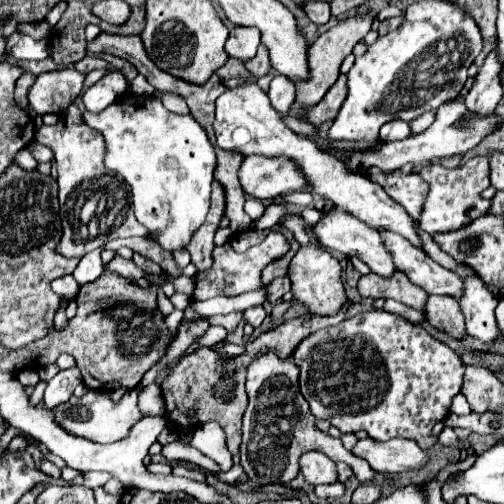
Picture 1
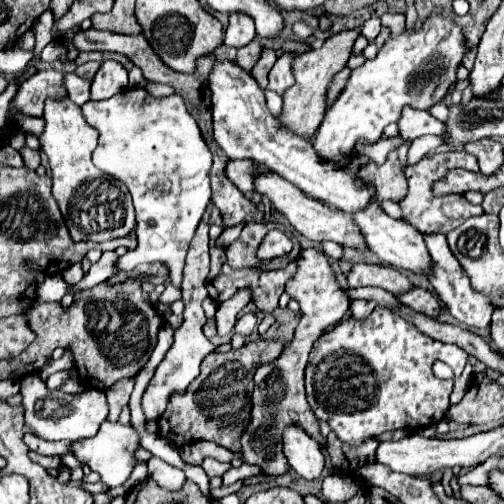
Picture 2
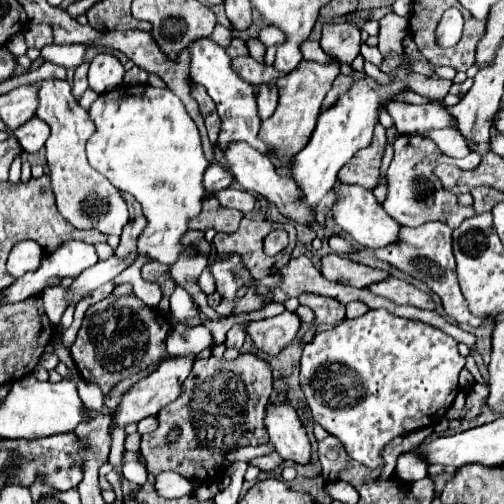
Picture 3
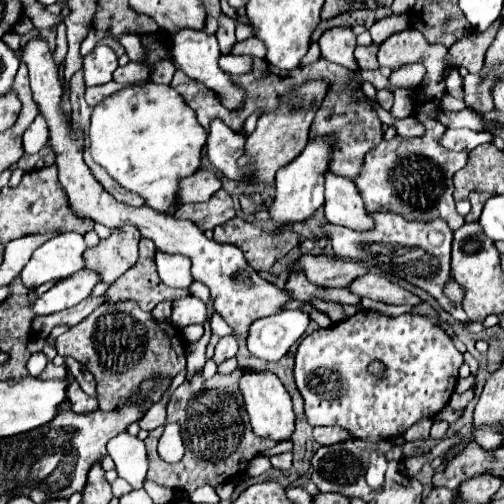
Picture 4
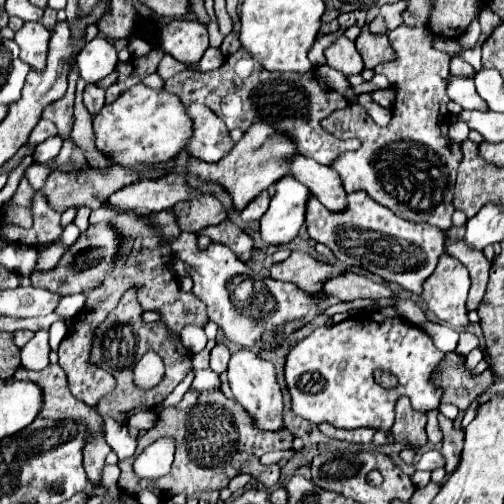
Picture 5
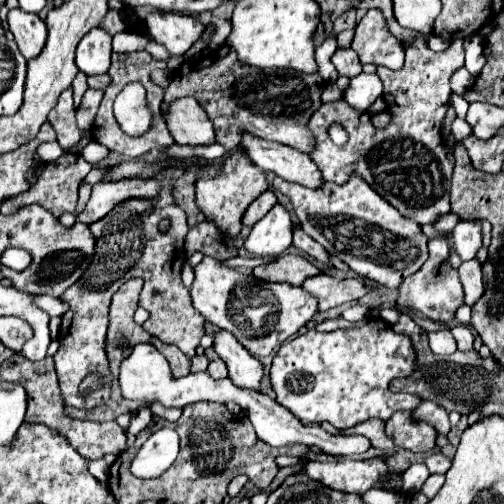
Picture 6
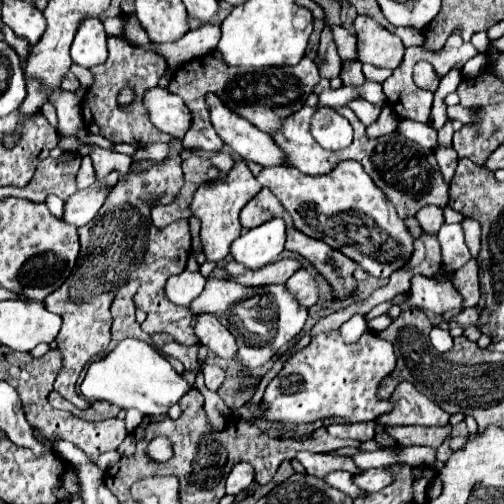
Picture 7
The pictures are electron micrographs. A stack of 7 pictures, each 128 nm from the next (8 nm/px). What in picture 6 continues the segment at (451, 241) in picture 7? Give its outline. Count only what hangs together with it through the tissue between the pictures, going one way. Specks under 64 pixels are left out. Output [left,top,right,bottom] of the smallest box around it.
[452,220,482,260]

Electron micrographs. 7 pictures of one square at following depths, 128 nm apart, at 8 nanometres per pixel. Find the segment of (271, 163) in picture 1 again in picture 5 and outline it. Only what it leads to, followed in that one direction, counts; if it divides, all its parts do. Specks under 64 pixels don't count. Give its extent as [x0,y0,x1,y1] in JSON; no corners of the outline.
[90,172,188,224]

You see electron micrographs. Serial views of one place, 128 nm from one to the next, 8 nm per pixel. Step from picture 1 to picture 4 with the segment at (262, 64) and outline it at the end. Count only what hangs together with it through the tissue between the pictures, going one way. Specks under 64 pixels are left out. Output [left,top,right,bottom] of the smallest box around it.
[216,14,236,54]

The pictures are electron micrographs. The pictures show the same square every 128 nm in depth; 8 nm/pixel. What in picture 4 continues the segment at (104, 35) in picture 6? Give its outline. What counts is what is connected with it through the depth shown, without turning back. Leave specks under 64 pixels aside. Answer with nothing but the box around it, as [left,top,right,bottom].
[84,44,118,86]

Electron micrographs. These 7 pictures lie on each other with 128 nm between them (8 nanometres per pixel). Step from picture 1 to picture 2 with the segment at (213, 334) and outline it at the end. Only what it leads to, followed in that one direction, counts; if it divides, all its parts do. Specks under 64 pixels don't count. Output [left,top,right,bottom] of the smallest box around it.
[216,290,252,336]

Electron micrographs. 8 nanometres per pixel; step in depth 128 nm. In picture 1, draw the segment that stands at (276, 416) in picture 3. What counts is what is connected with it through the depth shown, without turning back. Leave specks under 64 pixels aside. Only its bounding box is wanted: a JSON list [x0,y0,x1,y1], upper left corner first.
[300,452,336,486]

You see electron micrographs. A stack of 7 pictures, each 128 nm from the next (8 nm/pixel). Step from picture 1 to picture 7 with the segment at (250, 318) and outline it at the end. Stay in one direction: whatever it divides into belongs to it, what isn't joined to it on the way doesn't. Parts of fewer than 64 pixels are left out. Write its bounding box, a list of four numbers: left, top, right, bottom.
[204,364,224,392]

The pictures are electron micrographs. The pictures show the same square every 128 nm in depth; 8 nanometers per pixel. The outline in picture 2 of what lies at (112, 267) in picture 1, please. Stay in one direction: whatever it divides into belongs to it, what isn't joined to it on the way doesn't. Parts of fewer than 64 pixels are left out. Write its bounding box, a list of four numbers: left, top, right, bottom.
[74,252,116,290]

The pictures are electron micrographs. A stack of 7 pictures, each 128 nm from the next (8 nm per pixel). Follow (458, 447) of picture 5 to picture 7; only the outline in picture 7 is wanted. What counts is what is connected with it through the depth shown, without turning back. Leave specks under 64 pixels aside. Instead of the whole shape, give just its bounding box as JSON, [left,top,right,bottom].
[376,380,450,426]

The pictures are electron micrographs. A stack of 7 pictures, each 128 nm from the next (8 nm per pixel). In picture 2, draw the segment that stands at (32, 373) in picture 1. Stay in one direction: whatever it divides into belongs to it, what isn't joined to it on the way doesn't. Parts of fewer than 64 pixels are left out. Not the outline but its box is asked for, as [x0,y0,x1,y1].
[20,374,108,440]

